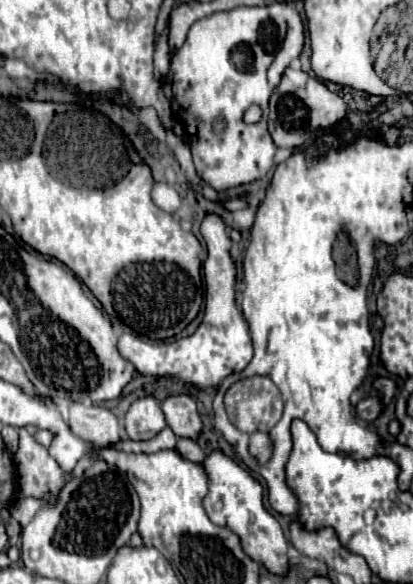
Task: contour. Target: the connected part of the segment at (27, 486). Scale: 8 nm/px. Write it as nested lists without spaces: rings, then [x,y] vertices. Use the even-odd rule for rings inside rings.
[[[19,429],[19,449],[17,449],[17,485],[19,485],[19,493],[17,497],[23,499],[23,497],[35,497],[43,503],[49,503],[49,505],[55,505],[57,503],[57,497],[61,493],[61,489],[65,487],[65,483],[73,477],[81,477],[84,474],[85,469],[89,467],[87,461],[83,461],[85,457],[91,457],[91,461],[94,460],[91,453],[84,455],[74,468],[72,473],[65,473],[57,461],[53,461],[53,457],[47,453],[47,449],[43,445],[39,445],[33,435],[27,431],[27,429]]]

